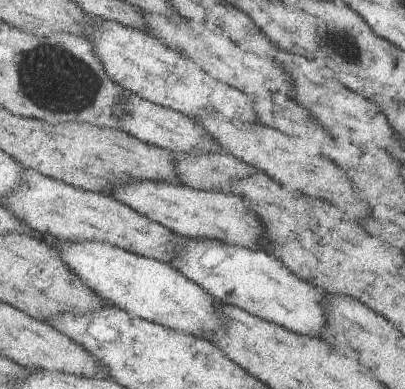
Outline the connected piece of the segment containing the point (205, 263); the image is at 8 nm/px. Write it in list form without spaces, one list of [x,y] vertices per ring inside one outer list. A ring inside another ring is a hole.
[[[188,238],[183,254],[172,265],[225,305],[242,308],[297,334],[321,339],[321,332],[329,326],[329,300],[323,290],[300,279],[281,259],[266,251],[257,252],[208,238]]]

